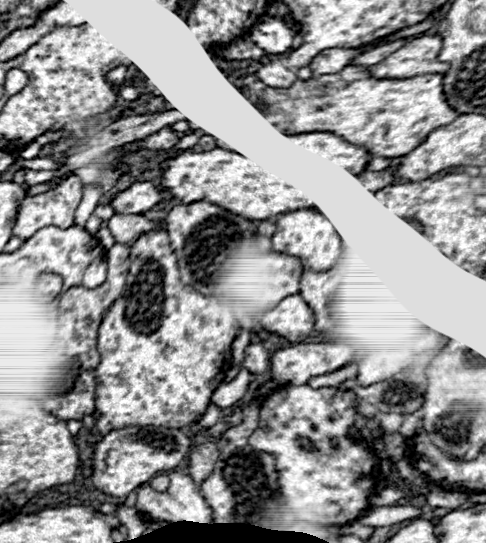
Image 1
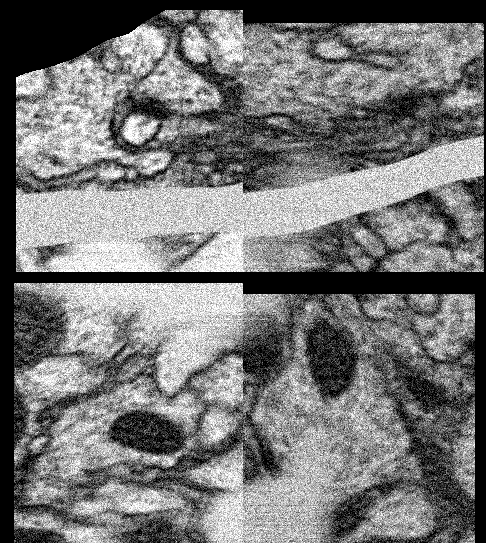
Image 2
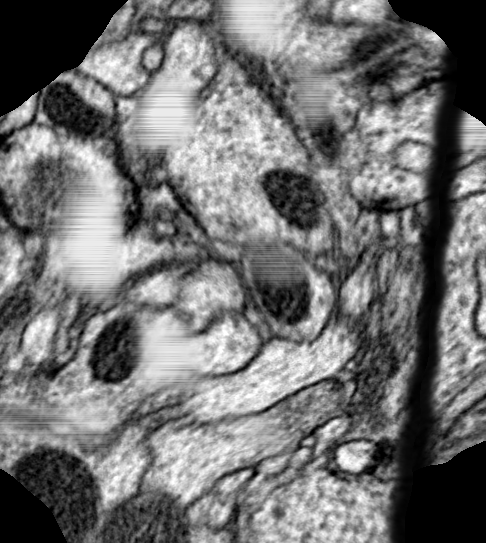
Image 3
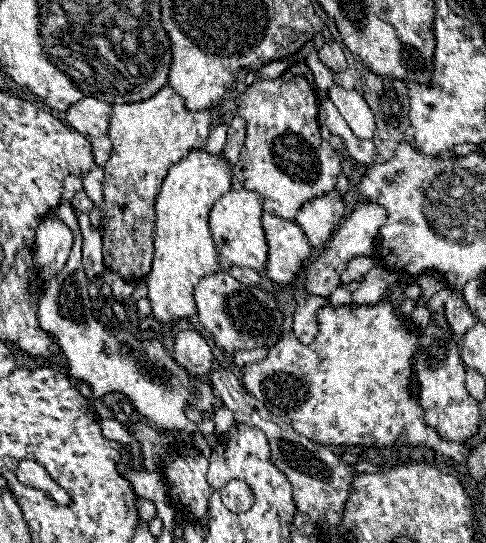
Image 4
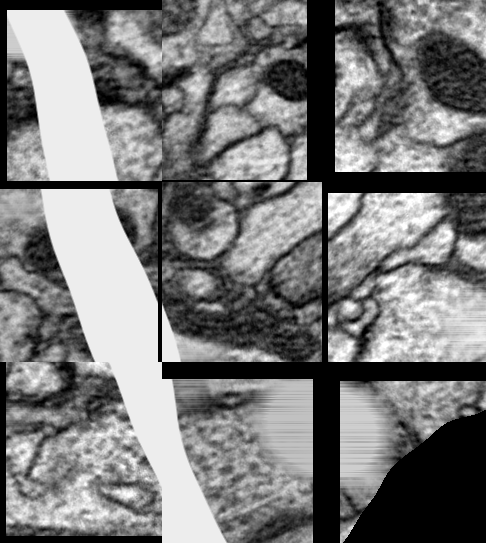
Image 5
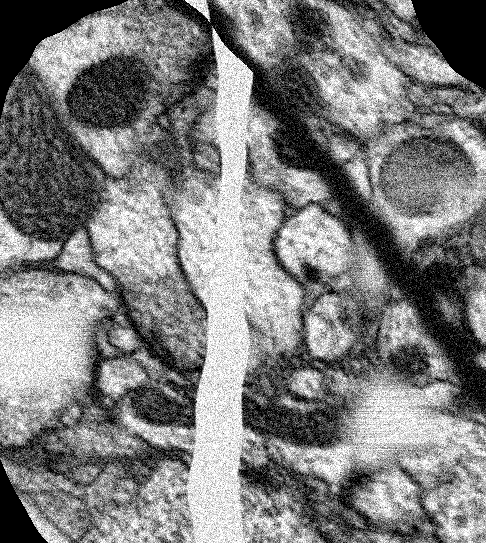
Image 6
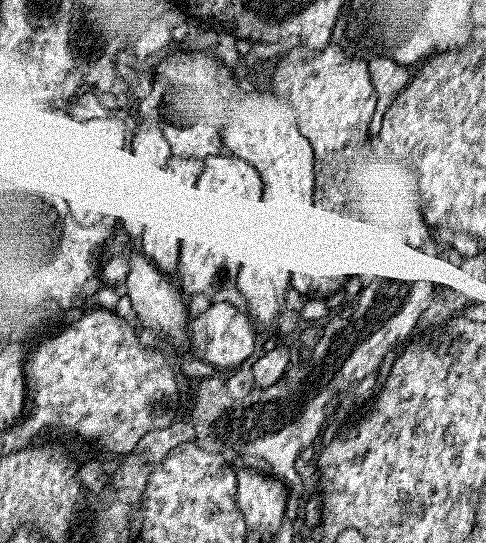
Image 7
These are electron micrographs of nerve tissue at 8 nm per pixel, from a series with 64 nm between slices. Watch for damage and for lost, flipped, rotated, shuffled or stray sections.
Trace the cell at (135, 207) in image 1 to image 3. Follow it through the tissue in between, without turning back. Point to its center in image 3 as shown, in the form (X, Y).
(355, 295)

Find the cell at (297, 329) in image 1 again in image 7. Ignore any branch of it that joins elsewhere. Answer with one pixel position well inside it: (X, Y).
(149, 147)

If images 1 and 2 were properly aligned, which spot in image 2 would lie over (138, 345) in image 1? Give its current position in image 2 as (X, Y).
(348, 399)

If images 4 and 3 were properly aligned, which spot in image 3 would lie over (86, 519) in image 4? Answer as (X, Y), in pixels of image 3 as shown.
(480, 239)

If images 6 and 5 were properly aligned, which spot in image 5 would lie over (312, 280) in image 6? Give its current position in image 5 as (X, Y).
(251, 197)

